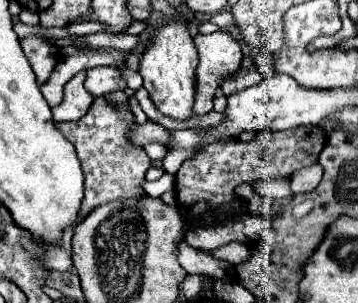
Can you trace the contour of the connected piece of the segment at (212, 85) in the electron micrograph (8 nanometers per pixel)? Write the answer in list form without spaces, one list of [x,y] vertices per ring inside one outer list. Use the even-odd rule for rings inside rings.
[[[223,31],[211,35],[195,35],[195,47],[199,51],[197,67],[197,97],[195,115],[213,111],[213,95],[219,87],[219,77],[223,73],[233,73],[241,65],[241,45],[237,39]]]

